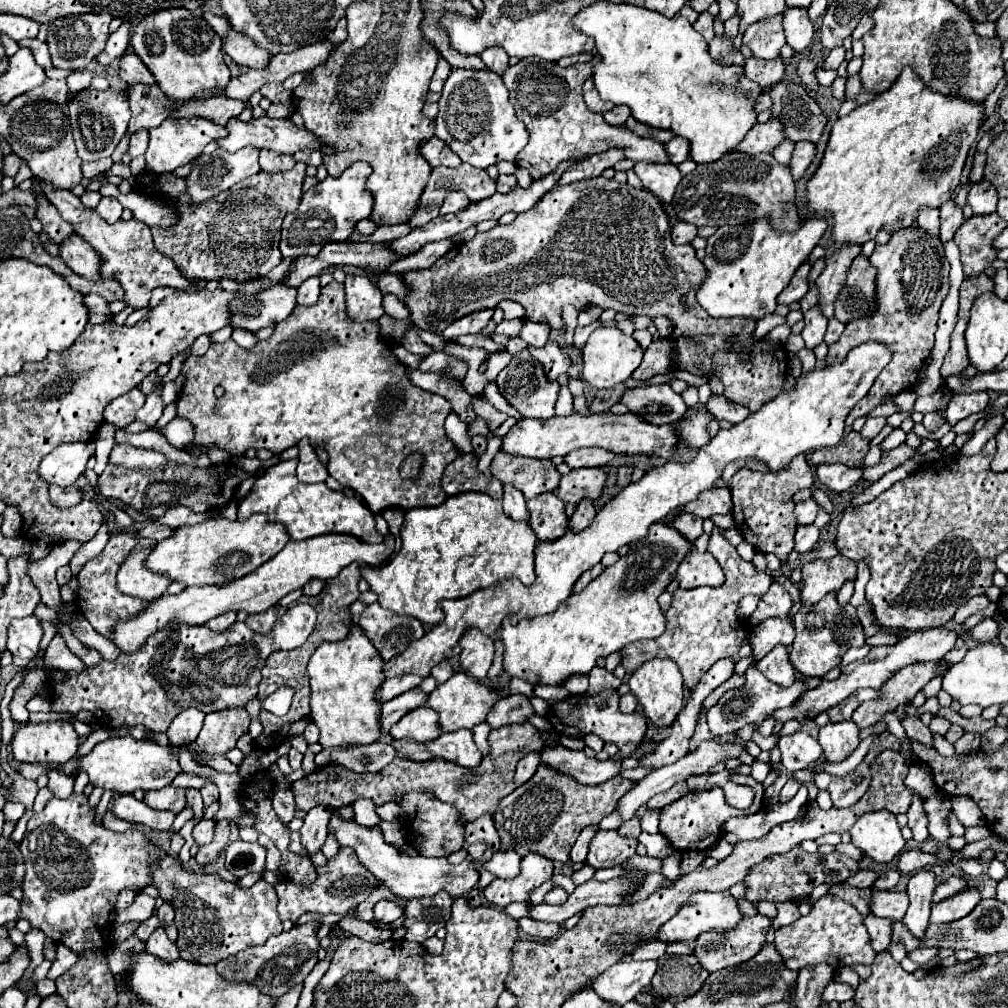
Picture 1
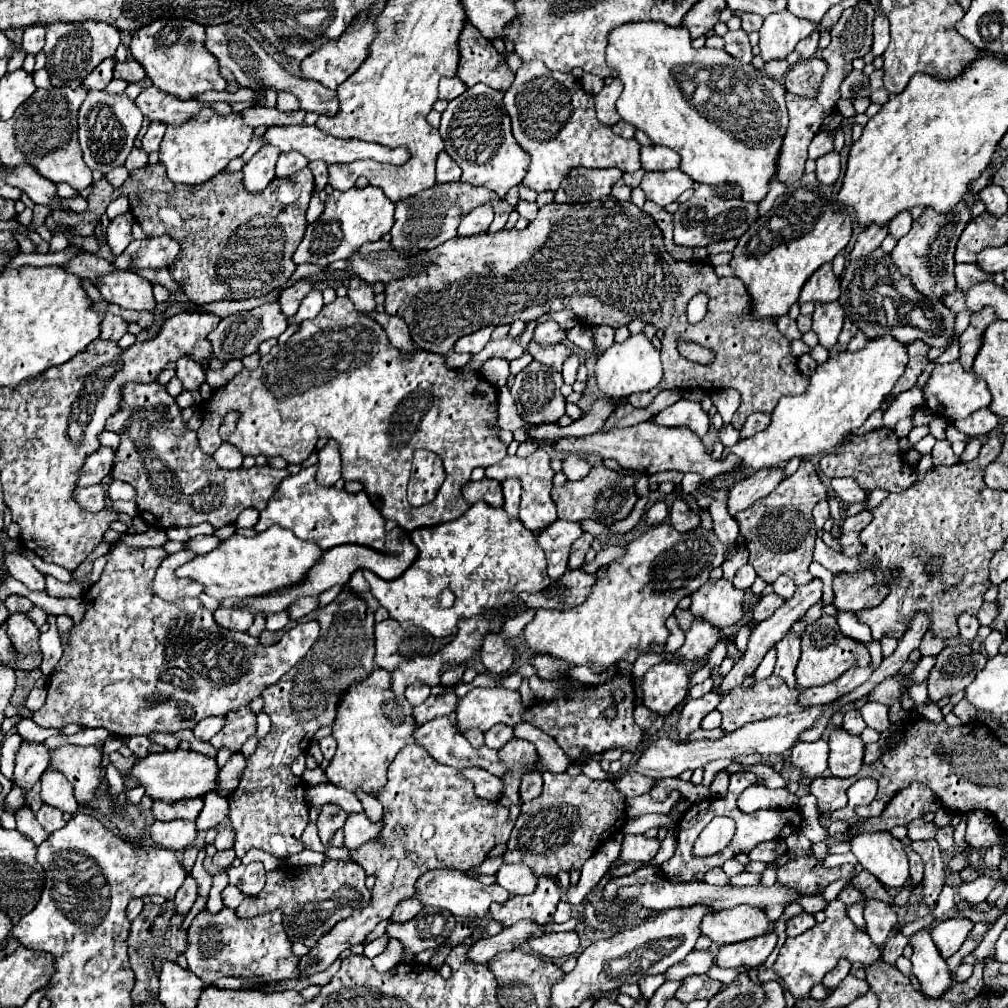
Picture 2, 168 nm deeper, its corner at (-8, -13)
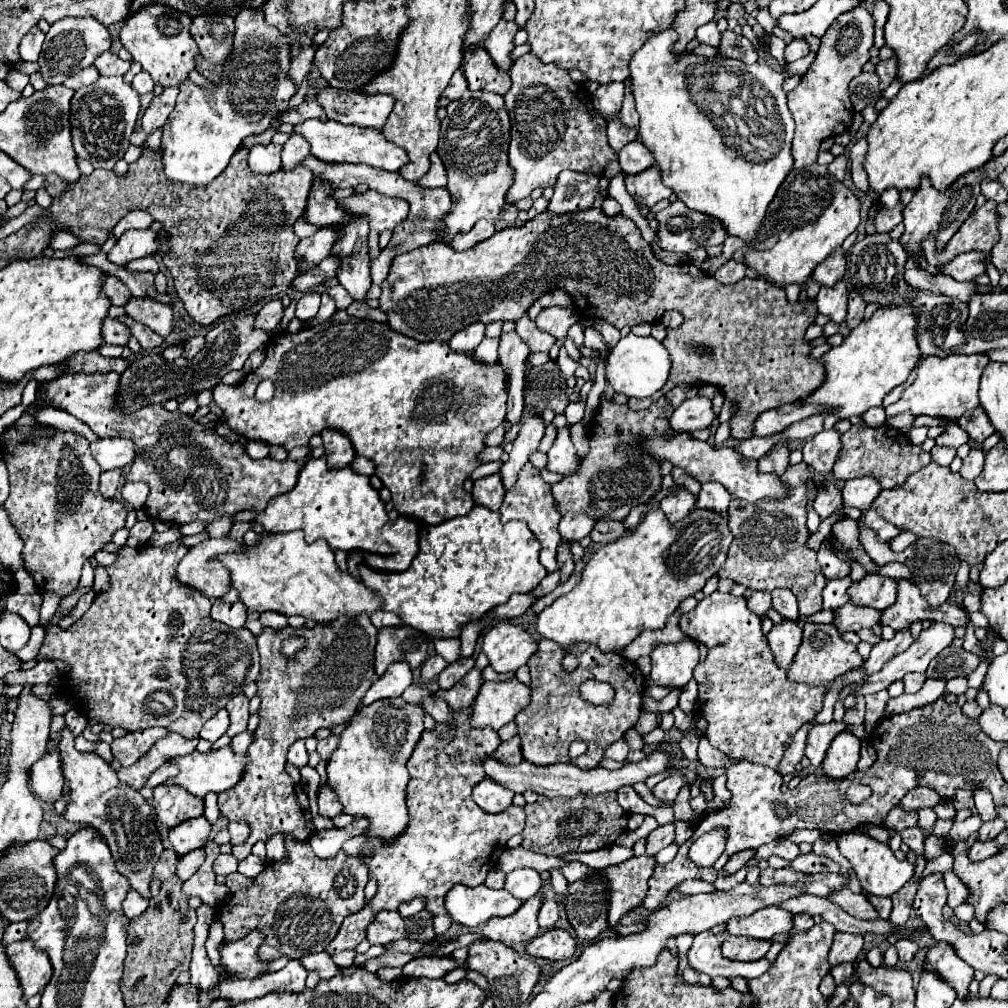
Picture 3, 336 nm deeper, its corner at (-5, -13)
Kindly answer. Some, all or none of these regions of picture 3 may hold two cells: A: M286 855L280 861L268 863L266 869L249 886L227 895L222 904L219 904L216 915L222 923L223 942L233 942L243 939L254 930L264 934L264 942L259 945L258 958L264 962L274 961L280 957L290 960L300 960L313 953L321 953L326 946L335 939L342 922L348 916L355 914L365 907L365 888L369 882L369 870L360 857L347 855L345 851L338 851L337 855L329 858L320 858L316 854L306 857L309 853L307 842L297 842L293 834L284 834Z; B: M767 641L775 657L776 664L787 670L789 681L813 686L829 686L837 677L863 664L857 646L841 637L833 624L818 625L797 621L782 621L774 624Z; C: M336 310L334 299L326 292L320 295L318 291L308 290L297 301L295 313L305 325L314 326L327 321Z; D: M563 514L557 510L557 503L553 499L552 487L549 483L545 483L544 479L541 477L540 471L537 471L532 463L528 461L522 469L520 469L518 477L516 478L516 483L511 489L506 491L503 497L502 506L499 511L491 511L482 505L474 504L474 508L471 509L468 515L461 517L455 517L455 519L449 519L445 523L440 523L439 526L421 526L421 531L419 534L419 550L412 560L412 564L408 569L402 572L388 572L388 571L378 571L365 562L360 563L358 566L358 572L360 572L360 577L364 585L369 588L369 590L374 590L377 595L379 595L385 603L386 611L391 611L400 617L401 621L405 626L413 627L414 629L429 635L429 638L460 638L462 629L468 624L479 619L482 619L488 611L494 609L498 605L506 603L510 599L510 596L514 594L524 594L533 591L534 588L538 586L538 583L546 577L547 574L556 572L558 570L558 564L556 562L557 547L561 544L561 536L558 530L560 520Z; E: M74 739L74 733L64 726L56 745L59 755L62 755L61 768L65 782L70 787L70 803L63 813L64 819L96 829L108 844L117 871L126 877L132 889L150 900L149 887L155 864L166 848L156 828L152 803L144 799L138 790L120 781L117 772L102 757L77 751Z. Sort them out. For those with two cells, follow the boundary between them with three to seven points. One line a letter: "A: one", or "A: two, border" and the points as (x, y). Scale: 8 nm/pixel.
A: one
B: two, border (803, 622), (801, 641), (787, 670)
C: two, border (321, 295), (317, 313), (306, 324)
D: two, border (499, 511), (503, 521), (518, 519), (525, 523), (540, 545), (538, 560), (547, 573)
E: one

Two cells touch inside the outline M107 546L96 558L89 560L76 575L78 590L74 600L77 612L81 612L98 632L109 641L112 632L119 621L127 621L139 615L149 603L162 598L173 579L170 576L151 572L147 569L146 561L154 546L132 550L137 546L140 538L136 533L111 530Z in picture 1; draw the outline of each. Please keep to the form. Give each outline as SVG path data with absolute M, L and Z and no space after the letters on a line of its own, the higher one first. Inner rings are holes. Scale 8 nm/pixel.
M111 530L108 541L103 552L96 558L89 560L76 575L78 590L74 603L77 612L81 612L85 616L95 632L110 641L115 625L119 621L127 621L127 619L139 615L141 611L149 607L149 600L125 594L116 586L118 570L140 541L138 535L136 533L129 534L126 531Z
M154 546L135 550L118 570L116 586L130 596L143 600L162 598L173 579L170 576L151 572L147 569L146 561Z

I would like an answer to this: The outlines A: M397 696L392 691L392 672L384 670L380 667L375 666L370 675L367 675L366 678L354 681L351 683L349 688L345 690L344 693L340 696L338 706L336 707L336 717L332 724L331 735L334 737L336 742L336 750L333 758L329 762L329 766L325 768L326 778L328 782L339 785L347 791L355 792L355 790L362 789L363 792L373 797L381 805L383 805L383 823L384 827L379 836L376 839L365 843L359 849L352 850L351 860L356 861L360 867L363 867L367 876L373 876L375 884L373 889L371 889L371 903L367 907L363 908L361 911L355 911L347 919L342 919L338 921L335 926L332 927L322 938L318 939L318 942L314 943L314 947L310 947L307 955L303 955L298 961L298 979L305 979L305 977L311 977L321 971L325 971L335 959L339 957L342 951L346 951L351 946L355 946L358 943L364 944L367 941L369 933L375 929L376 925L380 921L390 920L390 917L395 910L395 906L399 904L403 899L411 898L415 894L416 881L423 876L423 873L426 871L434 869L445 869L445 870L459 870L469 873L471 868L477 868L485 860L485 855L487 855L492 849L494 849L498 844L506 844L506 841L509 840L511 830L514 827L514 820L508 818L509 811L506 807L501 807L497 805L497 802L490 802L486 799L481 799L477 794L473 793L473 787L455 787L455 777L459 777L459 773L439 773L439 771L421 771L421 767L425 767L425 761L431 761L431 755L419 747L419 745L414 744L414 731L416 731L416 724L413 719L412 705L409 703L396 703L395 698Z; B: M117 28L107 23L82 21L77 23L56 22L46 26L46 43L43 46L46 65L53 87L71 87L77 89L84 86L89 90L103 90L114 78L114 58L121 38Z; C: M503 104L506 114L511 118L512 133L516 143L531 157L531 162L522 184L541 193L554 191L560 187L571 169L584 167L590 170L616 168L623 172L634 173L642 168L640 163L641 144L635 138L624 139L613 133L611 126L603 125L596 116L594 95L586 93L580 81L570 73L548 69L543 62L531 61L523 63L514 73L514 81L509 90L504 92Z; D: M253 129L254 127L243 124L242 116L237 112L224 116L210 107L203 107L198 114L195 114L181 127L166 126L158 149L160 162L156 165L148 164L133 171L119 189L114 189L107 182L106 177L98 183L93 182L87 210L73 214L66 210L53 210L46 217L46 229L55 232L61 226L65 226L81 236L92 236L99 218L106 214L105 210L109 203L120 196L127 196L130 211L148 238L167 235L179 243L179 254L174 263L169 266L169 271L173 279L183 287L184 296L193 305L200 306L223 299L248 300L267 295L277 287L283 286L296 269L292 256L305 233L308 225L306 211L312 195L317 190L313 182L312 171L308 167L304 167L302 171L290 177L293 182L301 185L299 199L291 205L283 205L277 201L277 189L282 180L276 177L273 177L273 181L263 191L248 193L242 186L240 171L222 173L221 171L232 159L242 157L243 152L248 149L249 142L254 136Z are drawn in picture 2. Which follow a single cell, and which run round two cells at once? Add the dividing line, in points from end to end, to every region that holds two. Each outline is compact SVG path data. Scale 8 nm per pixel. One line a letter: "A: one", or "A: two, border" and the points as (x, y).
A: two, border (413, 744), (406, 744), (393, 757), (386, 770), (385, 784), (371, 795)
B: two, border (113, 57), (105, 58), (82, 80), (82, 85)
C: one
D: two, border (160, 161), (170, 180), (187, 185), (200, 184), (220, 173)

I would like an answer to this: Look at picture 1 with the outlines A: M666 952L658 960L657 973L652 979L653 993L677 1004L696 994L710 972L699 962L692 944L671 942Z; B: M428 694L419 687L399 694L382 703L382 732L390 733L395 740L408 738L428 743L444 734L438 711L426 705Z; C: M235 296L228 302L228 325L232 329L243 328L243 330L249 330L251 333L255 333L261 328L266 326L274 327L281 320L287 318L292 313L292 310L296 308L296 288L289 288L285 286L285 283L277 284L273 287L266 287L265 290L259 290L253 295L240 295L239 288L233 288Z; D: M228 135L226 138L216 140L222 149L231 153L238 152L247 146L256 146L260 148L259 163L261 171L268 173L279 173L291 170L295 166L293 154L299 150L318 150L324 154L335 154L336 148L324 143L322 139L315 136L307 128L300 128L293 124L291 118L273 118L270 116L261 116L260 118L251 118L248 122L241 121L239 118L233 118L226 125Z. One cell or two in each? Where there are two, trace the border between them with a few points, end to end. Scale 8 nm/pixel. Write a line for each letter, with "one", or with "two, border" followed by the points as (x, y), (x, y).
A: two, border (667, 953), (681, 954), (695, 955)
B: two, border (425, 705), (419, 705), (405, 713), (388, 730), (389, 732)
C: one
D: two, border (260, 149), (274, 149), (292, 155)

